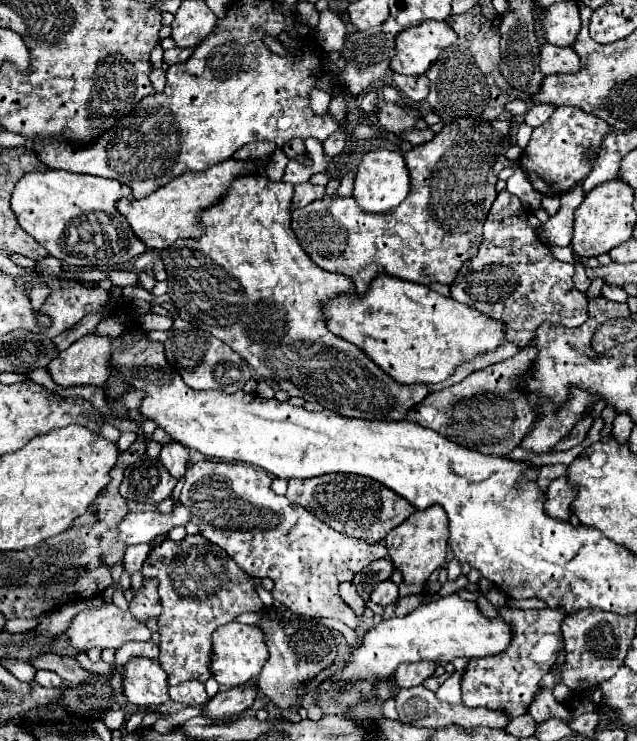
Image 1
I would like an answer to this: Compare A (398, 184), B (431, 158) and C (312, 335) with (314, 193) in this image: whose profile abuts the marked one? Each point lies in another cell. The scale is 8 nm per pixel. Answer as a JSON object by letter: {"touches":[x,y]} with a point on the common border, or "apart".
{"A":"apart","B":{"touches":[308,203]},"C":{"touches":[291,198]}}

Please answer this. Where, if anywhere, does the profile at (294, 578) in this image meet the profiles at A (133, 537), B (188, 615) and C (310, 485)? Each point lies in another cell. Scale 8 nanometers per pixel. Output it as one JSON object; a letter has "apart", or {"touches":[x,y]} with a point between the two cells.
{"A":{"touches":[188,510]},"B":{"touches":[226,552]},"C":{"touches":[329,525]}}

